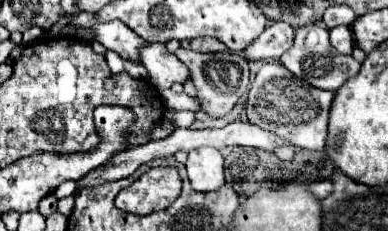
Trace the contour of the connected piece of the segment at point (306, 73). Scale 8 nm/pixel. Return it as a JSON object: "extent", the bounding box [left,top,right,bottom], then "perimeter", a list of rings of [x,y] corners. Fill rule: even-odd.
{"extent":[281,23,361,91],"perimeter":[[[315,23],[299,27],[295,31],[295,45],[293,49],[289,49],[289,53],[281,57],[281,63],[293,75],[305,79],[309,85],[317,89],[329,89],[329,91],[337,91],[347,79],[355,77],[361,67],[361,63],[357,63],[351,55],[337,53],[337,49],[333,49],[329,43],[329,31],[325,27],[317,27]]]}

